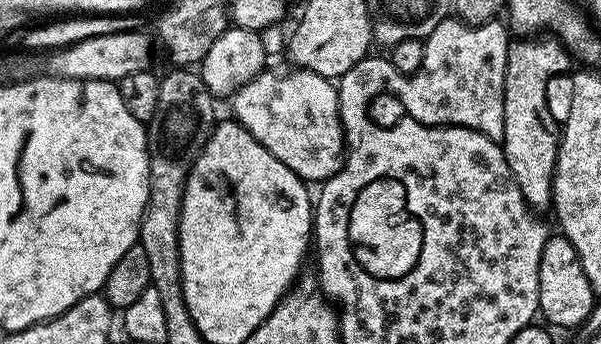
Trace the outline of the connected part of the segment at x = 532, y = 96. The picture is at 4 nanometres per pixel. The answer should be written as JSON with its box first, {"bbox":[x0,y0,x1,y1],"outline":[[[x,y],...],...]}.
{"bbox":[502,36,573,212],"outline":[[[519,36],[512,41],[507,53],[507,71],[505,72],[505,132],[503,133],[502,148],[505,160],[509,160],[509,168],[525,196],[525,200],[536,212],[552,205],[551,185],[555,180],[555,165],[559,155],[559,140],[561,126],[555,122],[555,114],[547,103],[547,89],[558,74],[563,74],[570,68],[573,58],[565,49],[562,42],[554,36]]]}

